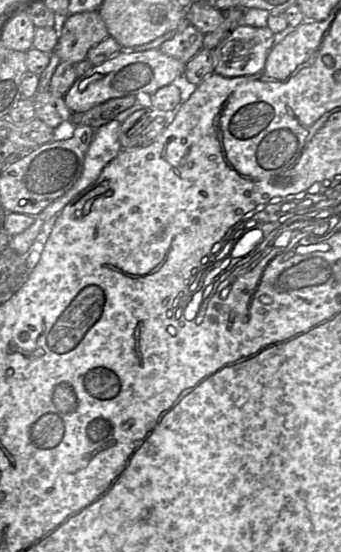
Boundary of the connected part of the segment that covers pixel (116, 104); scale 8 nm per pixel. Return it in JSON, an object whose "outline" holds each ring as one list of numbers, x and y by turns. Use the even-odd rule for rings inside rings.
{"outline":[[134,95,112,98,104,103,98,104,87,111,72,113,69,121,74,126,89,126,97,129,112,120,124,110,136,103]]}

